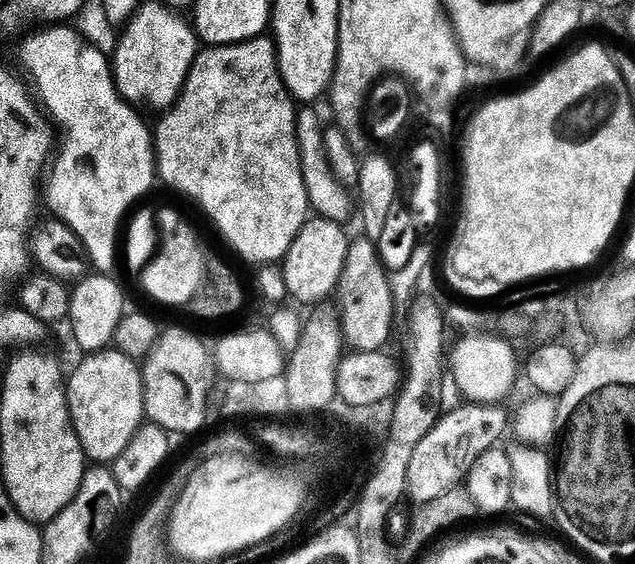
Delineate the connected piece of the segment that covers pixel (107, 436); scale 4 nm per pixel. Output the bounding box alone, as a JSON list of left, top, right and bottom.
[65,348,146,464]

